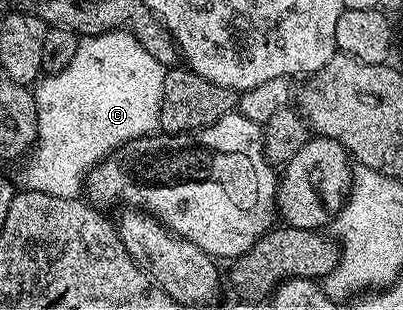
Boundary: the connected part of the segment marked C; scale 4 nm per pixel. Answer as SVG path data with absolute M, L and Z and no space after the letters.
M105 32L99 36L87 36L79 39L78 49L72 62L68 62L68 66L64 66L64 70L43 75L33 89L36 114L38 115L38 138L34 141L33 148L30 149L21 165L21 167L23 166L21 187L28 192L43 192L44 194L52 194L56 198L75 199L83 191L86 174L91 168L95 168L101 160L106 159L110 153L115 152L117 148L122 147L129 140L139 140L141 136L148 136L159 131L157 111L164 94L165 73L164 65L156 62L156 58L152 58L152 54L148 54L148 50L144 50L144 46L140 46L140 42L136 42L136 38L130 32Z

